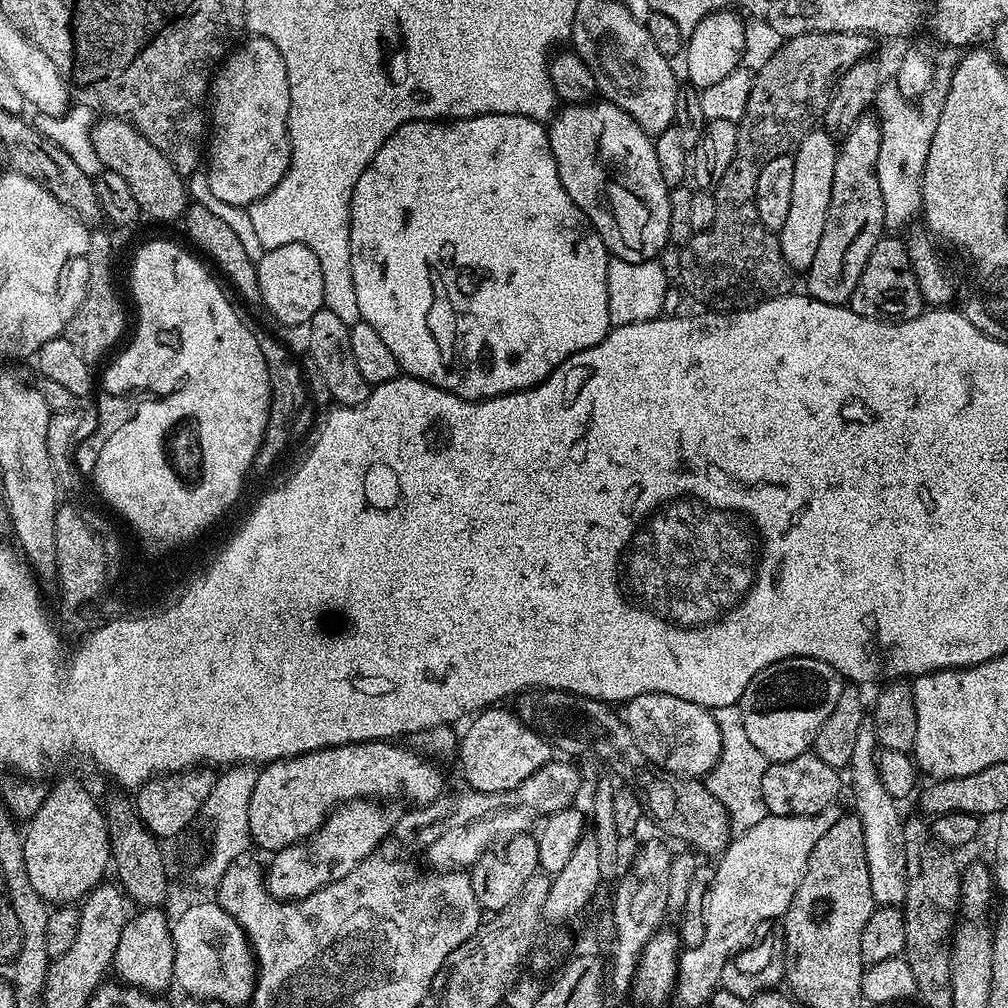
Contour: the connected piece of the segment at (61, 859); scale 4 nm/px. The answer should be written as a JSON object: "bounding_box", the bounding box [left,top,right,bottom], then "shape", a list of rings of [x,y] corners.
{"bounding_box":[22,780,112,906],"shape":[[[60,780],[44,793],[42,806],[27,821],[28,829],[22,832],[24,865],[30,878],[30,886],[41,900],[52,906],[68,906],[83,901],[84,897],[105,879],[104,871],[110,868],[112,859],[111,842],[108,838],[106,812],[96,805],[96,800],[76,780]]]}

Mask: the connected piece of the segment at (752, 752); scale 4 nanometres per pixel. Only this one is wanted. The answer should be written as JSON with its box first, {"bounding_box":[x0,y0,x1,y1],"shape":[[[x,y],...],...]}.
{"bounding_box":[706,705,770,834],"shape":[[[739,705],[715,708],[712,713],[718,724],[720,752],[718,762],[706,777],[706,783],[710,792],[727,810],[733,833],[739,834],[756,826],[767,815],[761,786],[762,777],[770,762],[747,736]]]}

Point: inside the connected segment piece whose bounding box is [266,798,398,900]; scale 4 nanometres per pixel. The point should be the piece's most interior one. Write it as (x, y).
(352, 831)

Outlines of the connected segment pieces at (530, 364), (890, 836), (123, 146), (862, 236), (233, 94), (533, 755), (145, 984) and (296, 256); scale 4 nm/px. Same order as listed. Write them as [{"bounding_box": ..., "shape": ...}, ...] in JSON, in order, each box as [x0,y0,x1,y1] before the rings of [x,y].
[{"bounding_box":[350,112,610,400],"shape":[[[486,112],[482,116],[468,116],[464,120],[449,120],[441,122],[439,120],[411,120],[403,124],[374,154],[370,166],[362,170],[362,178],[352,191],[352,217],[350,218],[350,270],[354,274],[354,298],[358,298],[358,310],[360,319],[365,324],[374,326],[374,330],[382,342],[398,358],[398,366],[401,373],[413,376],[415,380],[425,380],[427,384],[438,386],[450,394],[454,394],[463,400],[482,400],[490,396],[501,396],[507,392],[517,392],[523,388],[532,388],[535,384],[541,384],[547,376],[552,375],[554,369],[566,358],[602,342],[610,331],[608,323],[608,299],[606,298],[606,270],[610,253],[607,246],[602,242],[602,238],[593,228],[588,217],[584,215],[583,210],[566,194],[566,186],[562,186],[562,178],[558,178],[558,166],[554,162],[554,154],[550,150],[548,141],[548,129],[539,120],[531,120],[525,116],[515,116],[514,114],[494,114]]]},{"bounding_box":[848,718,906,907],"shape":[[[865,718],[857,731],[851,762],[848,767],[854,812],[862,822],[863,841],[866,847],[866,864],[870,873],[871,896],[881,907],[901,905],[906,891],[906,840],[904,820],[898,812],[899,805],[886,793],[877,773],[876,757],[879,744],[871,719]]]},{"bounding_box":[92,116,190,220],"shape":[[[104,116],[92,125],[92,141],[101,165],[107,171],[118,174],[126,182],[134,202],[138,202],[141,213],[152,220],[176,220],[184,215],[190,203],[190,193],[186,187],[185,177],[174,170],[172,163],[134,126],[116,116]]]},{"bounding_box":[806,114,885,305],"shape":[[[865,114],[858,118],[858,122],[854,122],[852,129],[843,136],[839,141],[836,149],[836,161],[834,162],[834,187],[830,190],[830,210],[826,214],[826,230],[822,230],[822,239],[818,245],[818,251],[814,253],[814,262],[809,266],[806,273],[808,279],[807,295],[818,302],[826,302],[827,304],[842,304],[847,305],[851,301],[854,294],[854,286],[858,286],[858,278],[862,278],[862,270],[866,266],[866,262],[870,258],[870,254],[874,250],[874,246],[885,235],[884,227],[884,203],[882,202],[882,186],[878,186],[878,174],[876,167],[878,166],[878,146],[882,146],[882,134],[880,133],[880,121],[875,115]]]},{"bounding_box":[206,35,292,208],"shape":[[[249,35],[243,43],[229,51],[226,59],[217,67],[210,85],[210,143],[206,148],[206,175],[210,186],[210,194],[214,194],[214,198],[218,198],[221,202],[230,202],[230,206],[247,208],[255,200],[261,200],[266,194],[270,194],[270,190],[274,190],[274,186],[278,186],[278,182],[282,182],[292,157],[292,147],[288,141],[289,114],[290,82],[286,78],[286,62],[282,62],[282,54],[278,54],[278,46],[274,46],[274,42],[270,42],[261,36]]]},{"bounding_box":[458,706,554,794],"shape":[[[504,706],[483,709],[471,717],[472,725],[458,740],[460,768],[464,771],[463,783],[479,792],[493,794],[515,793],[516,787],[534,770],[553,759],[554,748],[530,724],[525,724],[515,711],[507,712]]]},{"bounding_box":[112,907,176,993],"shape":[[[141,907],[133,911],[122,926],[122,938],[118,950],[112,959],[112,968],[119,979],[130,988],[139,988],[142,992],[163,993],[163,988],[173,983],[174,954],[176,947],[172,941],[170,916],[163,907]]]},{"bounding_box":[256,244,324,325],"shape":[[[287,244],[265,251],[261,260],[256,261],[256,277],[260,287],[260,300],[268,307],[268,312],[280,324],[307,325],[310,318],[319,308],[324,307],[324,283],[322,282],[322,266],[318,258],[304,244]]]}]

